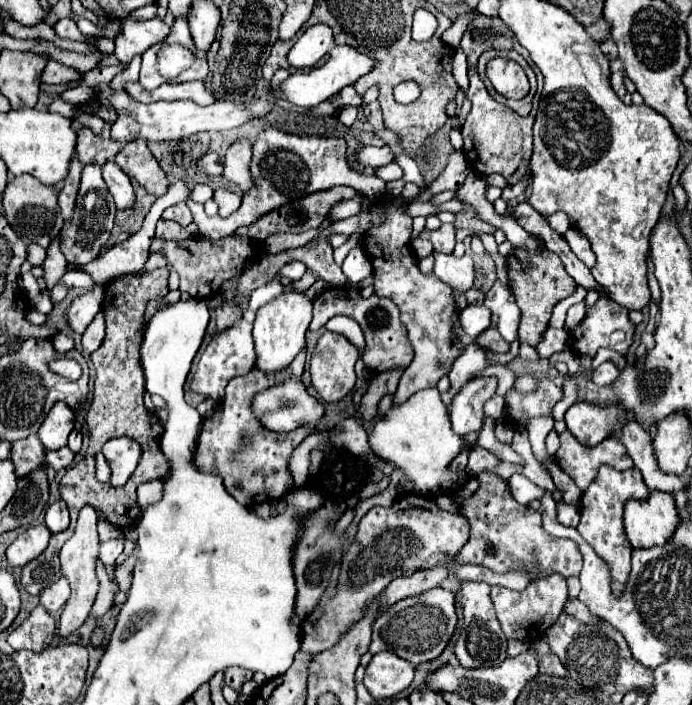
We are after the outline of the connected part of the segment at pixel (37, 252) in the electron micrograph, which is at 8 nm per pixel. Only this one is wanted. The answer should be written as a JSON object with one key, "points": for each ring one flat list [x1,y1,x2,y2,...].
{"points":[[28,242,28,262,32,266,40,266,44,262,44,256,46,256,46,250,42,250,40,244]]}

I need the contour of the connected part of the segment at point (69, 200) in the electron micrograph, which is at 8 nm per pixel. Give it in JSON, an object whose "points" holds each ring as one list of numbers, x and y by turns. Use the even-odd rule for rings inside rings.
{"points":[[74,158,74,162,70,164,70,170,68,170,68,176,64,180,64,188,58,196,58,204,62,208,62,216,64,216,64,222,68,222,74,214,74,208,76,208,76,194,78,194,78,186,80,186,80,172,82,172,82,164,78,162,78,158]]}

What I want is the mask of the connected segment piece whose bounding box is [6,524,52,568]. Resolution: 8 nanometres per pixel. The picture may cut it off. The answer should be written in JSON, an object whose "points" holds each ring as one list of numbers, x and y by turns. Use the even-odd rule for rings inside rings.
{"points":[[42,524,42,526,32,526,26,532,22,532,6,550,6,560,12,568,22,568,36,556,40,556,50,540,52,532]]}

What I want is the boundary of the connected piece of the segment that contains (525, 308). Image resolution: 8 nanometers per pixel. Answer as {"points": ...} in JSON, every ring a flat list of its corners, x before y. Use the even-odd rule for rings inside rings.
{"points":[[538,236,538,244,540,246,536,250,512,248,510,254,506,256,510,290,516,296,516,304,520,308,520,312,522,312,518,336,520,336,520,342,528,342,532,346,536,346,542,340,542,334,544,334,544,330,548,326,552,306,556,302,560,302,562,298,574,294,574,290,576,290,576,282,564,270,564,262,560,260,560,256,556,252,550,252,544,246,540,236]]}

